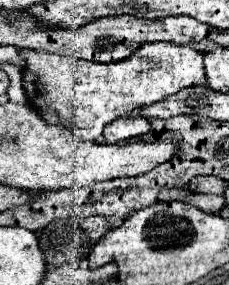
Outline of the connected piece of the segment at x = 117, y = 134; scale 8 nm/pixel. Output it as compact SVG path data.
M127 116L127 118L117 118L111 124L105 126L105 142L115 144L127 138L135 138L135 136L143 136L151 130L151 124L145 118L139 116Z

